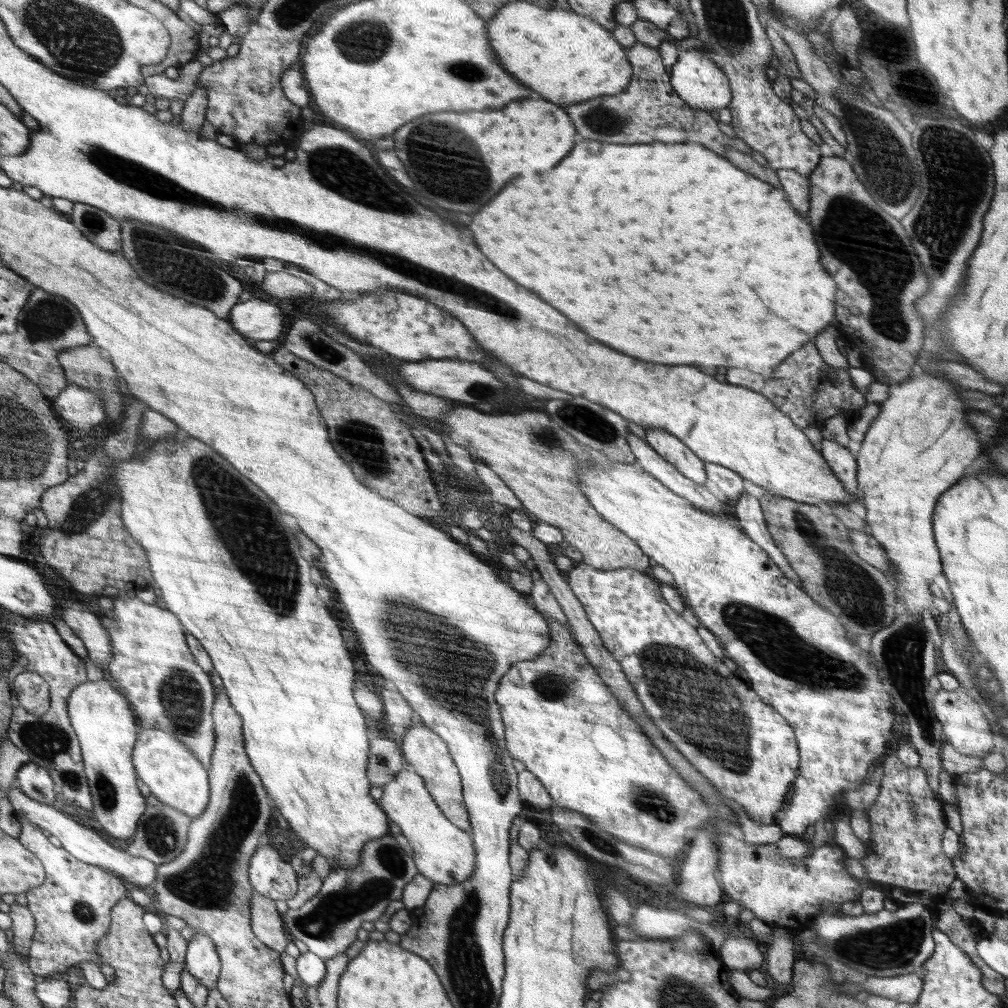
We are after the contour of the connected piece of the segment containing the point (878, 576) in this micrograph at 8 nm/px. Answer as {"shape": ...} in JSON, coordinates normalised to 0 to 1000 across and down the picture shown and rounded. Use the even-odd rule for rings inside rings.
{"shape":[[[764,487],[758,488],[752,496],[766,536],[793,571],[797,586],[813,602],[817,601],[817,604],[828,609],[840,626],[849,631],[865,631],[867,627],[879,623],[890,612],[887,611],[889,591],[887,581],[881,577],[882,572],[851,551],[846,544],[842,524],[832,513],[817,504],[790,498]]]}

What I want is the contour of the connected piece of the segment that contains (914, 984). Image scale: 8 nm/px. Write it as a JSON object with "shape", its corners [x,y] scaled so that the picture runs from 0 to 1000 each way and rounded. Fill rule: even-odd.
{"shape":[[[912,965],[879,970],[863,969],[859,974],[853,975],[853,978],[863,986],[884,990],[891,995],[907,996],[916,982],[916,972]]]}

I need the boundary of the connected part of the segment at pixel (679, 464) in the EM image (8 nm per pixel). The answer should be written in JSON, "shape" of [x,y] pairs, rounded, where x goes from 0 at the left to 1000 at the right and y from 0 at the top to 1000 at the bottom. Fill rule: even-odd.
{"shape":[[[659,426],[640,427],[641,438],[679,473],[697,481],[701,476],[700,458],[683,444],[672,433]]]}

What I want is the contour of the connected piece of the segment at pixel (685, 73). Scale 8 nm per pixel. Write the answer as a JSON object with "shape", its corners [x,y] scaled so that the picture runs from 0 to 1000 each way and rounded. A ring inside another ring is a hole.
{"shape":[[[674,48],[672,62],[667,66],[666,83],[670,91],[685,106],[690,109],[716,109],[725,103],[724,79],[718,73],[716,67],[707,60],[704,60],[697,51],[688,48],[677,50]]]}

